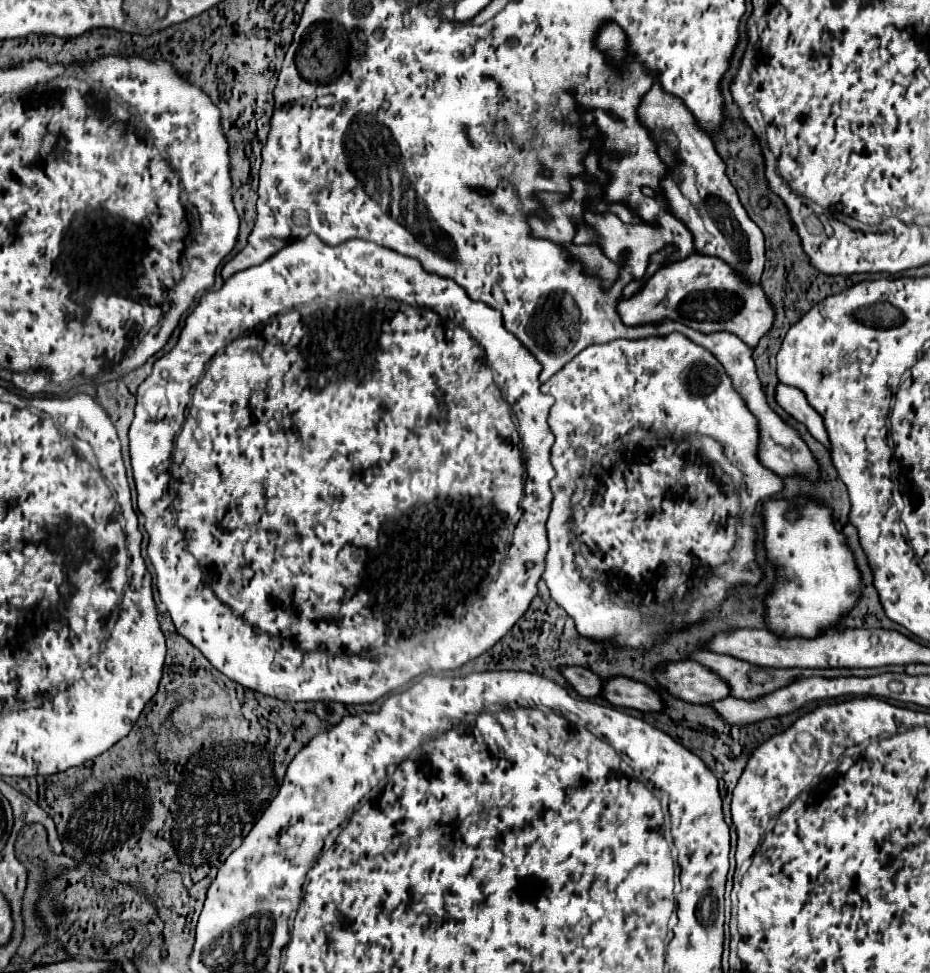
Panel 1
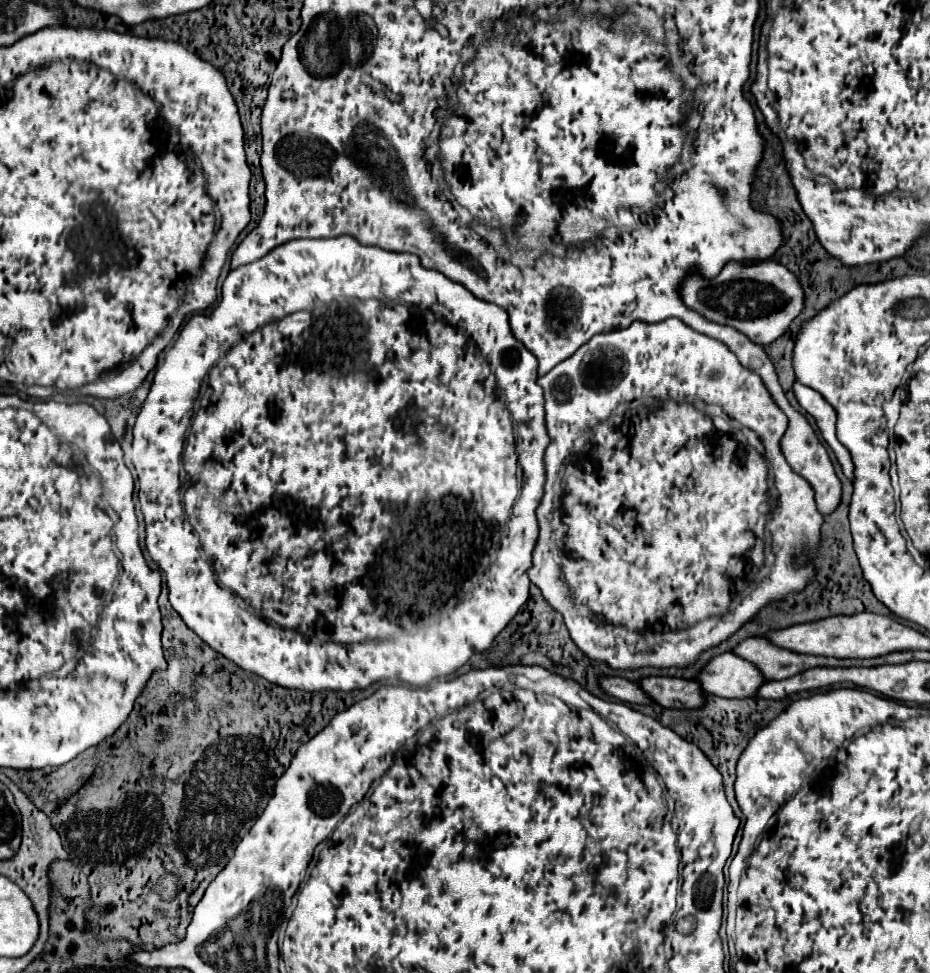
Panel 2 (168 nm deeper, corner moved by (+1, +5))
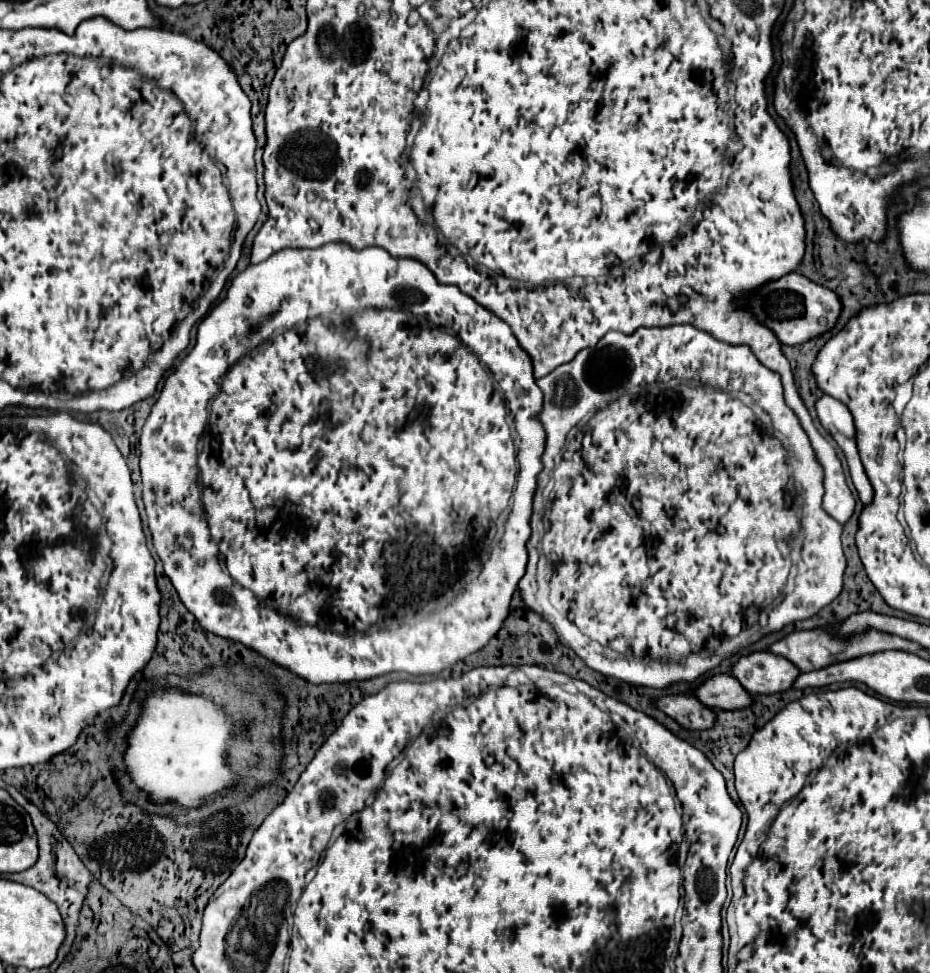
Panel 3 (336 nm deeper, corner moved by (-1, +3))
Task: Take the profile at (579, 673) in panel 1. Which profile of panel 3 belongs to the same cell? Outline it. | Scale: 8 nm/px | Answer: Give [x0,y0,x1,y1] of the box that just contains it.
[658,696,716,730]

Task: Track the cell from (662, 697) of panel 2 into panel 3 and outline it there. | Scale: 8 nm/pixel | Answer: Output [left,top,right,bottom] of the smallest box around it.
[696,674,754,710]

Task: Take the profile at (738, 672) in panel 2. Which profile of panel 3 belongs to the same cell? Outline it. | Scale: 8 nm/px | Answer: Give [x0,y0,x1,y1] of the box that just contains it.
[730,652,800,694]

